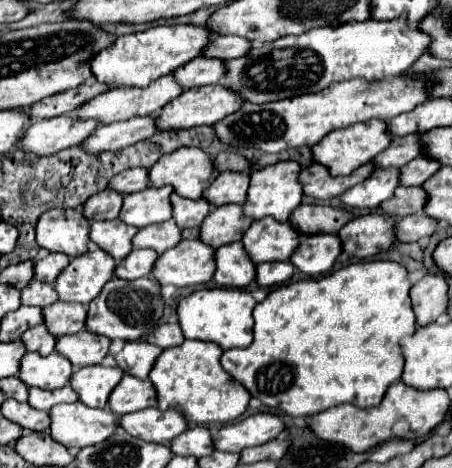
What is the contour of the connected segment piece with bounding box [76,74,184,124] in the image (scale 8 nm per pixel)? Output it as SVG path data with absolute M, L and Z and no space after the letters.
M168 74L168 76L162 76L160 80L156 80L156 84L150 84L148 88L114 88L114 90L108 90L104 94L92 98L84 106L80 106L76 116L80 120L96 118L100 124L112 124L112 122L118 122L118 120L128 120L132 116L160 114L162 108L170 100L174 100L174 96L180 96L182 92L184 92L184 88L180 88L180 84L176 84L176 78L172 74Z

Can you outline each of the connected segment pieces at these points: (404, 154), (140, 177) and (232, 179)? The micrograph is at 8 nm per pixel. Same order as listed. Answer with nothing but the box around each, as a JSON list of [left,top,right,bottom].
[[374,132,422,168],[110,168,148,194],[204,172,248,208]]

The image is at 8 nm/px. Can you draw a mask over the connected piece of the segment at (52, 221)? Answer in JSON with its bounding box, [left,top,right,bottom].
[36,208,90,256]

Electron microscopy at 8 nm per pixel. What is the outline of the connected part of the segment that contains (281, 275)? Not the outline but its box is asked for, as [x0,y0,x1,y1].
[256,262,294,286]

